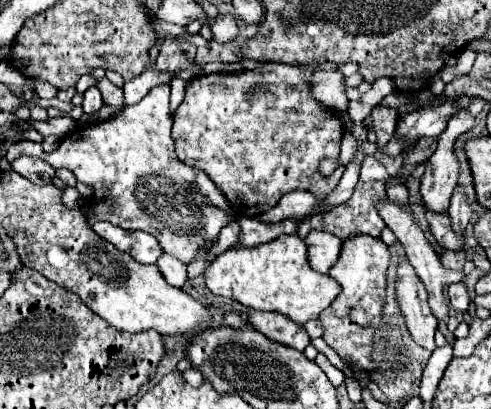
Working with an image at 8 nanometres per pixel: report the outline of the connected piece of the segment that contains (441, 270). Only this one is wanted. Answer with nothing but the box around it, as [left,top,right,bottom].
[380,198,464,322]

